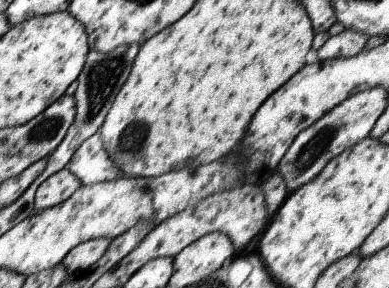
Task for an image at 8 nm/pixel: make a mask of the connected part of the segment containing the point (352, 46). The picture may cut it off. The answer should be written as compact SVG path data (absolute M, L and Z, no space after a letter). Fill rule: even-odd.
M344 29L340 34L331 36L318 50L320 61L356 56L370 37L355 30Z

